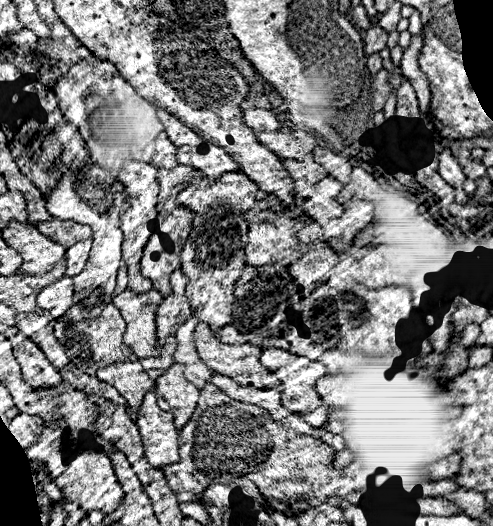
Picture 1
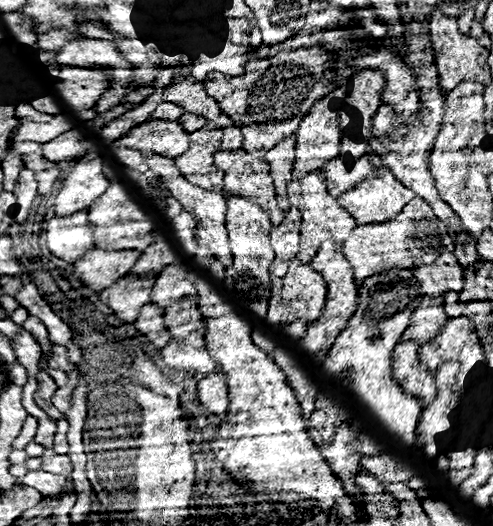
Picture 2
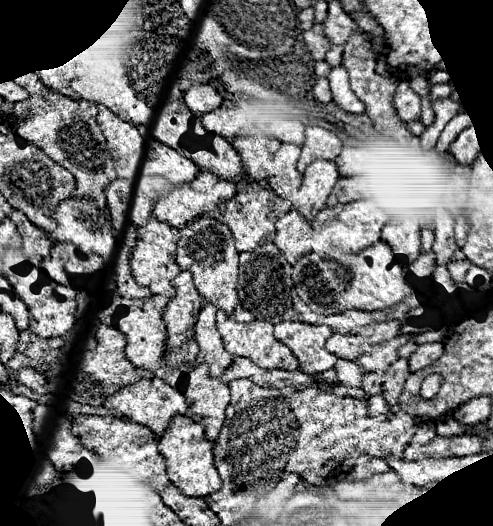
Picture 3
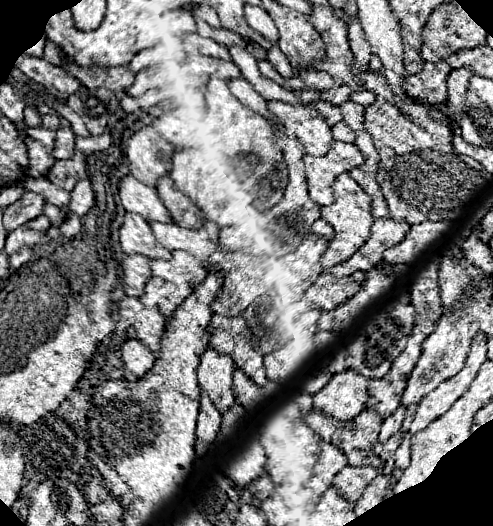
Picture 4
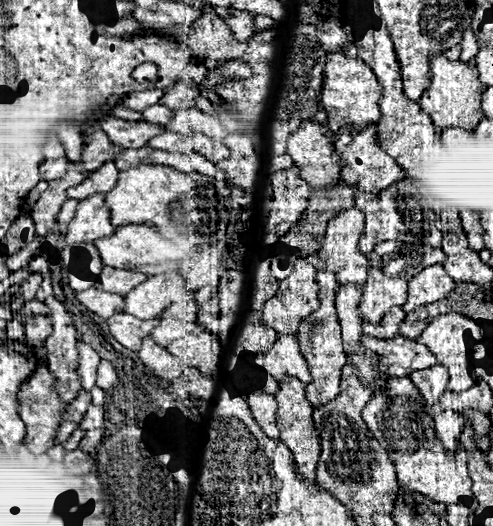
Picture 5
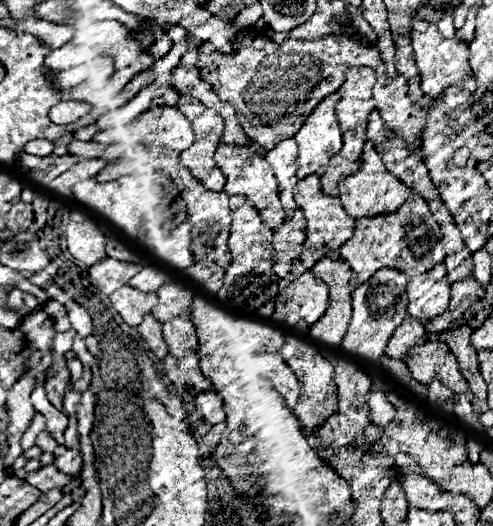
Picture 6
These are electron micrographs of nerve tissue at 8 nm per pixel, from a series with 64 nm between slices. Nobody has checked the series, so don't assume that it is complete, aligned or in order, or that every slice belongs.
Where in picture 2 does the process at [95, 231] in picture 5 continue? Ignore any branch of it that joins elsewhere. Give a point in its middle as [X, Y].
[83, 186]

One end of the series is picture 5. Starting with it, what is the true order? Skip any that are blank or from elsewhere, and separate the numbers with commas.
5, 3, 1, 4, 6, 2

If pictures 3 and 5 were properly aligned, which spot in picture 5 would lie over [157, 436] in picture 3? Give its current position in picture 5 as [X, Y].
[371, 131]

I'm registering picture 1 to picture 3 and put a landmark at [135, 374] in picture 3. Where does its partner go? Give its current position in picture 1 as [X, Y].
[123, 357]

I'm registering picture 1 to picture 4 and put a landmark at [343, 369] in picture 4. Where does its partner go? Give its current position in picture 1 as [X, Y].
[73, 307]

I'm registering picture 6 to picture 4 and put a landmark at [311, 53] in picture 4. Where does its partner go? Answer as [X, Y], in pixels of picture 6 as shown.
[113, 70]

